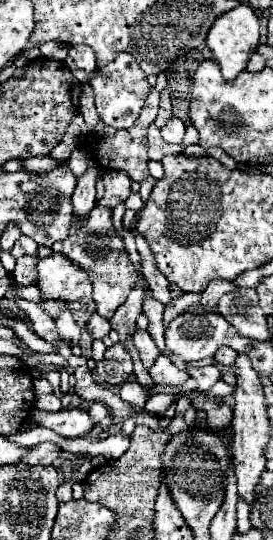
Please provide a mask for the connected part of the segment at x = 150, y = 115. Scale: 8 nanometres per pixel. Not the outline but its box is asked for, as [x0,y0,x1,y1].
[93,72,168,182]

